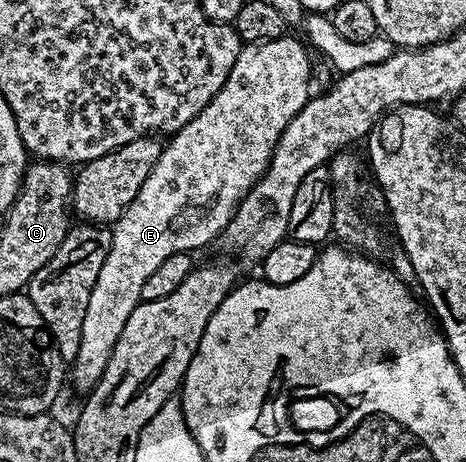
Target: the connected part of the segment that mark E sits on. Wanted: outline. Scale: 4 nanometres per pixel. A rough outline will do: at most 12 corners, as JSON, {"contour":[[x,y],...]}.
{"contour":[[244,44],[116,219],[70,361],[102,378],[146,278],[223,233],[310,99],[309,49]]}

